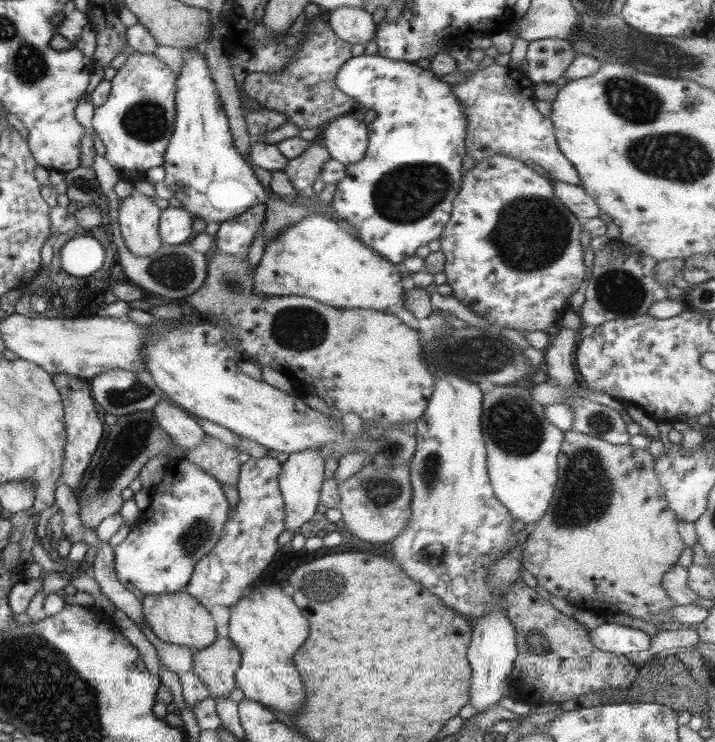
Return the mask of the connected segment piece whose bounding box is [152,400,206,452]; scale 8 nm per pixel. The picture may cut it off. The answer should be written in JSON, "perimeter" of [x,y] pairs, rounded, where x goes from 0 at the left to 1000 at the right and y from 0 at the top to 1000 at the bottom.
{"perimeter":[[[238,539],[224,542],[221,547],[213,550],[213,554],[215,554],[215,562],[221,571],[255,601],[259,609],[285,596],[287,582],[277,573],[273,561]]]}

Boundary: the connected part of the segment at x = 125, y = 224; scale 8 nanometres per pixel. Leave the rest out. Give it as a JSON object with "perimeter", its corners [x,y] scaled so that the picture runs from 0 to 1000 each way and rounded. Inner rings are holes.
{"perimeter":[[[186,256],[183,263],[171,267],[171,274],[166,280],[168,311],[173,319],[173,329],[187,340],[190,345],[210,345],[224,334],[225,322],[222,318],[222,296],[227,283],[215,271],[215,265],[201,263]]]}

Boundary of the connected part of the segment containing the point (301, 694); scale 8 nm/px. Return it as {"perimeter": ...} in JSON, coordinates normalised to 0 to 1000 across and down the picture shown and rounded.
{"perimeter":[[[386,788],[351,792],[331,814],[322,818],[322,825],[320,860],[337,881],[336,900],[329,908],[331,927],[341,933],[343,943],[361,946],[372,956],[383,956],[411,966],[424,954],[428,930],[410,887],[431,860],[432,834],[422,829],[410,806],[399,803],[396,795]]]}

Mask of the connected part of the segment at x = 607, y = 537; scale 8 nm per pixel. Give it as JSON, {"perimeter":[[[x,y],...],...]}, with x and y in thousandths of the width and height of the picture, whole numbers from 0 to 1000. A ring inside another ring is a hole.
{"perimeter":[[[800,580],[789,582],[789,596],[786,596],[785,606],[780,615],[780,620],[783,620],[783,628],[780,629],[782,648],[769,683],[766,683],[766,689],[761,691],[758,699],[737,706],[733,712],[733,717],[738,720],[729,753],[733,765],[750,779],[757,792],[766,795],[769,802],[787,806],[807,821],[838,826],[850,833],[859,830],[860,826],[870,826],[898,837],[910,838],[912,841],[937,841],[937,838],[945,838],[941,827],[937,825],[945,815],[926,791],[926,782],[931,771],[940,765],[940,760],[948,757],[948,752],[951,752],[958,735],[948,717],[948,698],[943,693],[943,687],[937,685],[930,658],[926,658],[920,647],[915,617],[909,612],[909,608],[890,605],[881,597],[853,598],[836,589],[822,588]]]}

